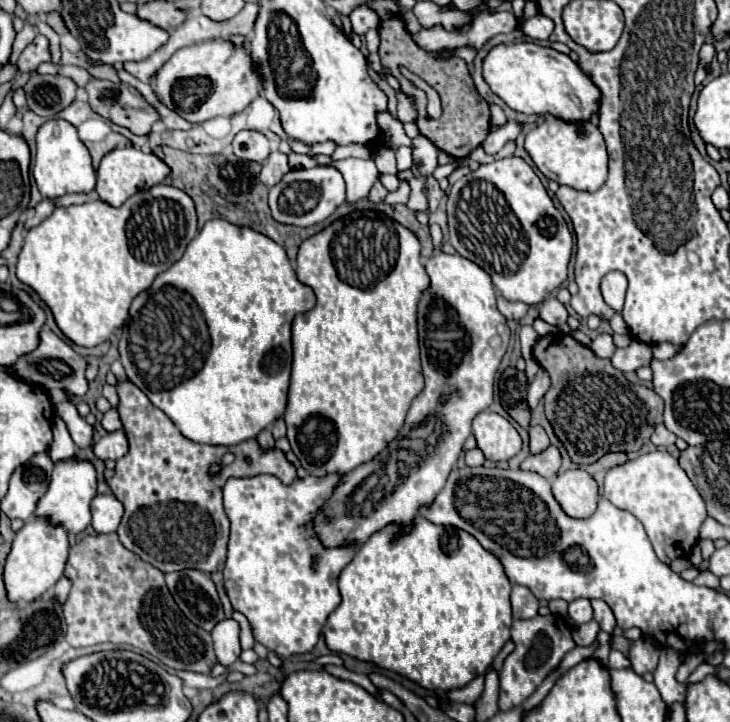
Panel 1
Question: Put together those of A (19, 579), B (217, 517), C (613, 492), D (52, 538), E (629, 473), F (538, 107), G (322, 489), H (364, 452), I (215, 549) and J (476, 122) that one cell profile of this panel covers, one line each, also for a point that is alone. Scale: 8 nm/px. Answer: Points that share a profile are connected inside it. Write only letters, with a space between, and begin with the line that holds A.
A D
B I
C E
F
G
H
J

